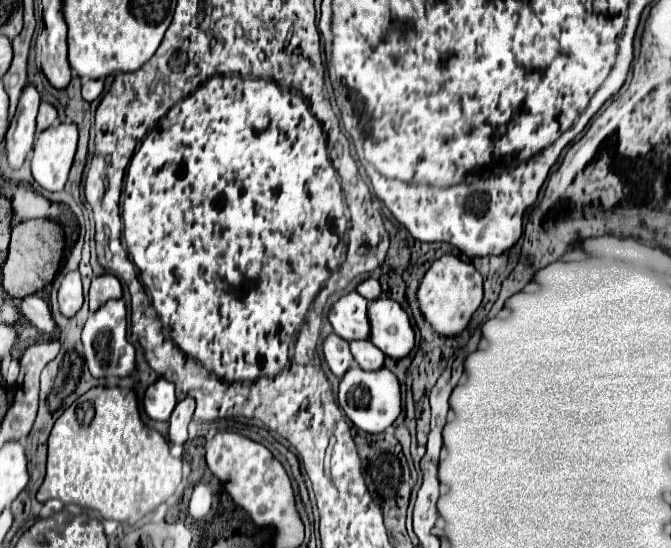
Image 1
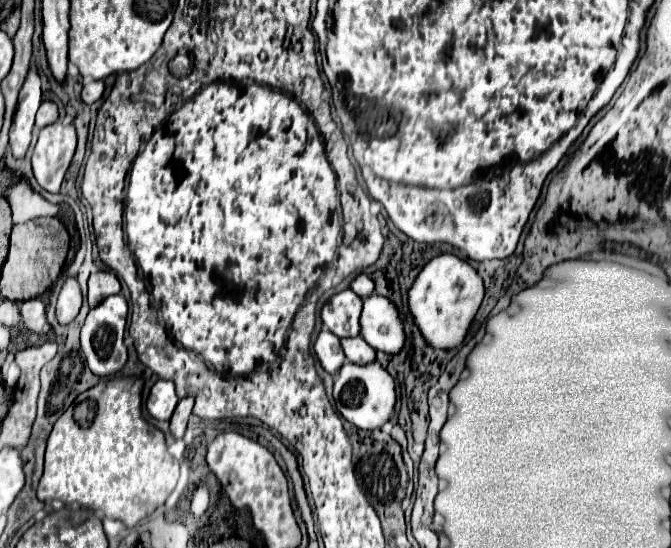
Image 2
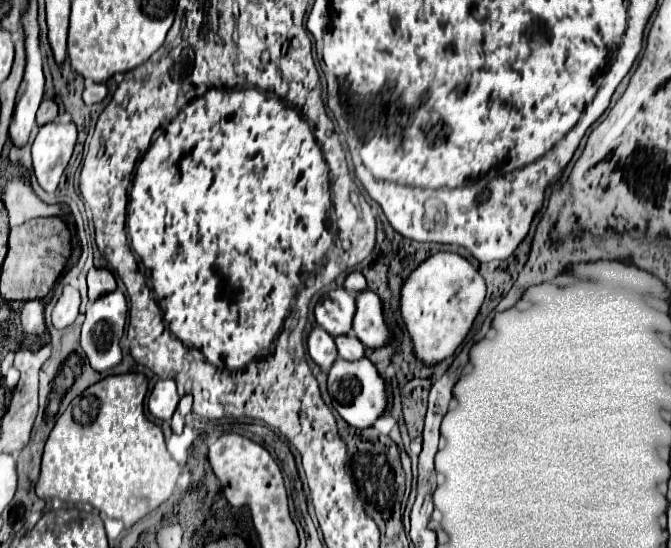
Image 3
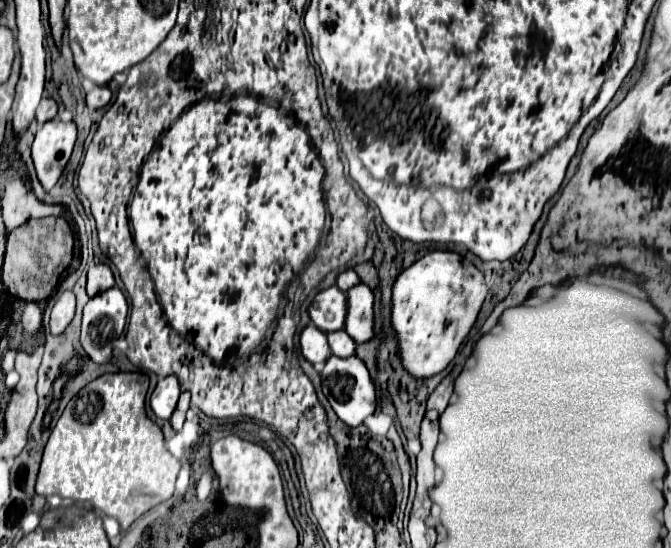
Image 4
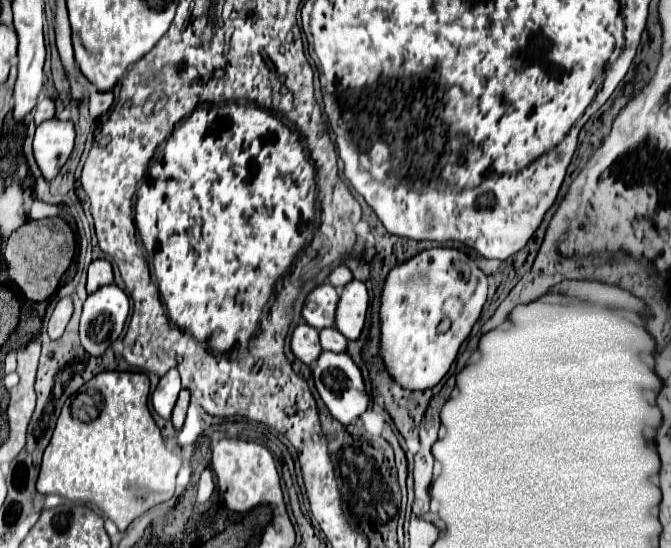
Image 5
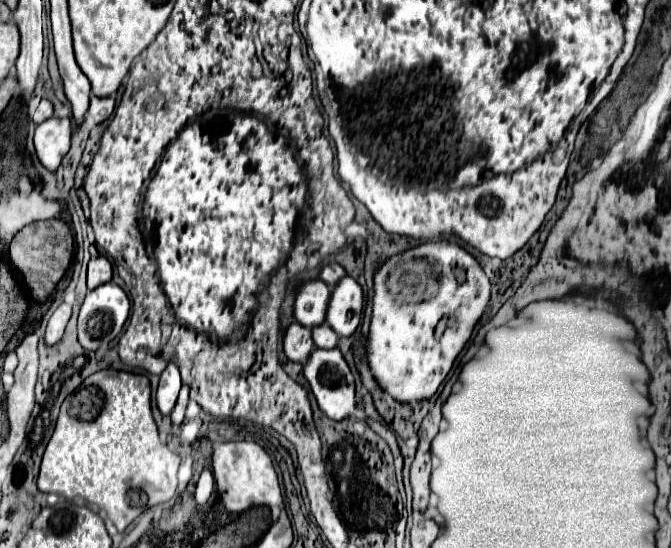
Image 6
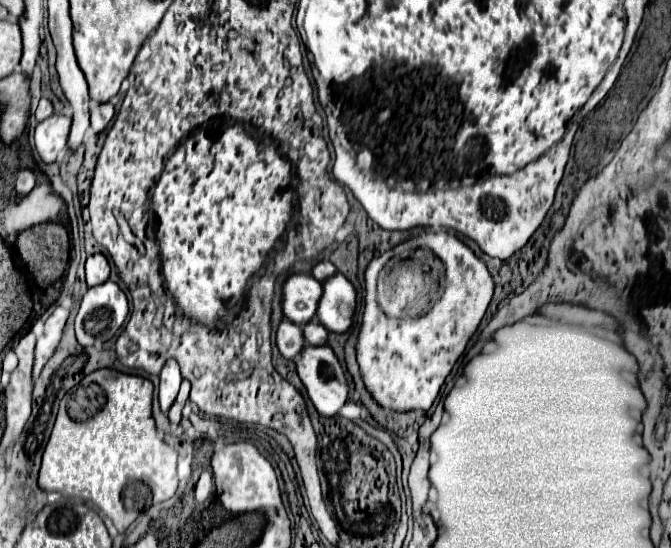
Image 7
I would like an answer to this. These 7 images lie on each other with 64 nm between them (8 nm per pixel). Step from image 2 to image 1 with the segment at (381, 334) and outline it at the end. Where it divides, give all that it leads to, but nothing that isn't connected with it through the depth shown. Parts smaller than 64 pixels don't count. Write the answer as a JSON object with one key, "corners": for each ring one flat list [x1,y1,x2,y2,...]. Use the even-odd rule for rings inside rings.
{"corners":[[380,296,368,304,370,342,386,356,398,360,414,348,414,330,398,302]]}

